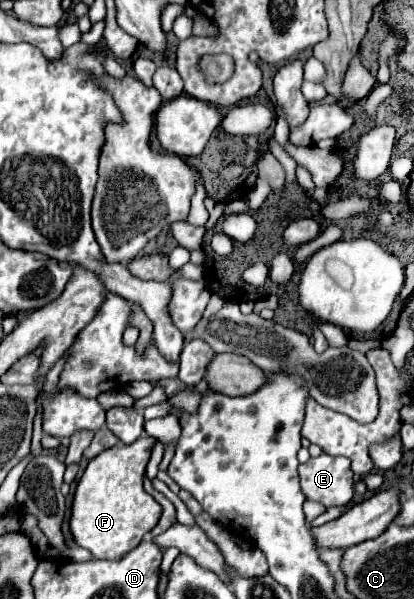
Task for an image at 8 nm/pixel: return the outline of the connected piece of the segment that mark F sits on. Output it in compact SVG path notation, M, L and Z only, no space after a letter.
M147 434L131 446L117 444L89 460L83 476L77 482L69 530L77 546L89 550L99 560L119 560L131 552L147 532L157 524L161 506L143 490L143 474L155 440Z

